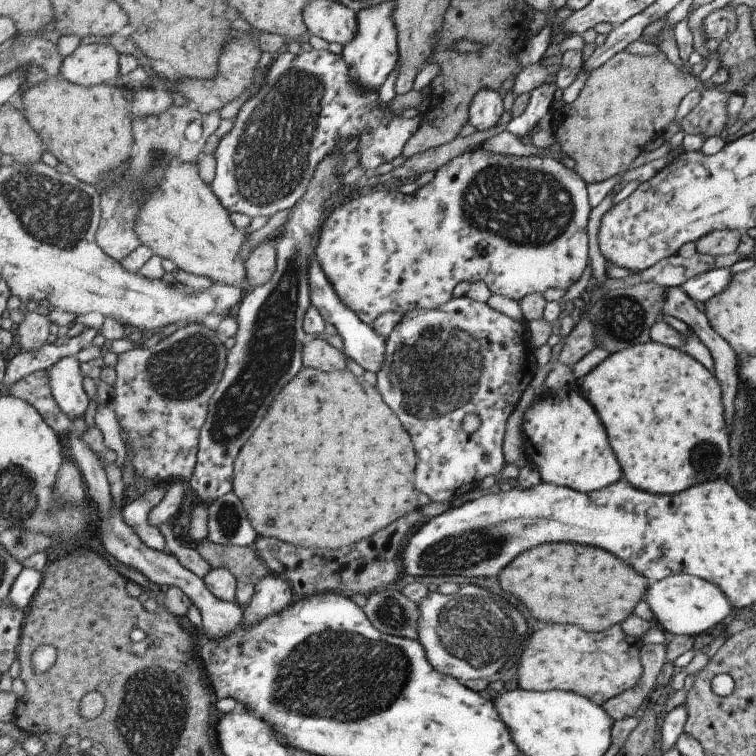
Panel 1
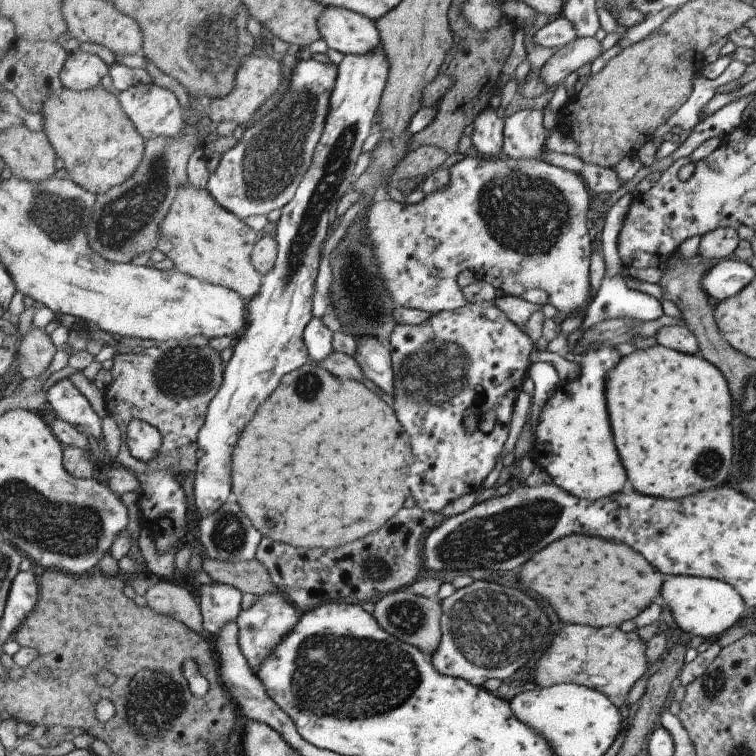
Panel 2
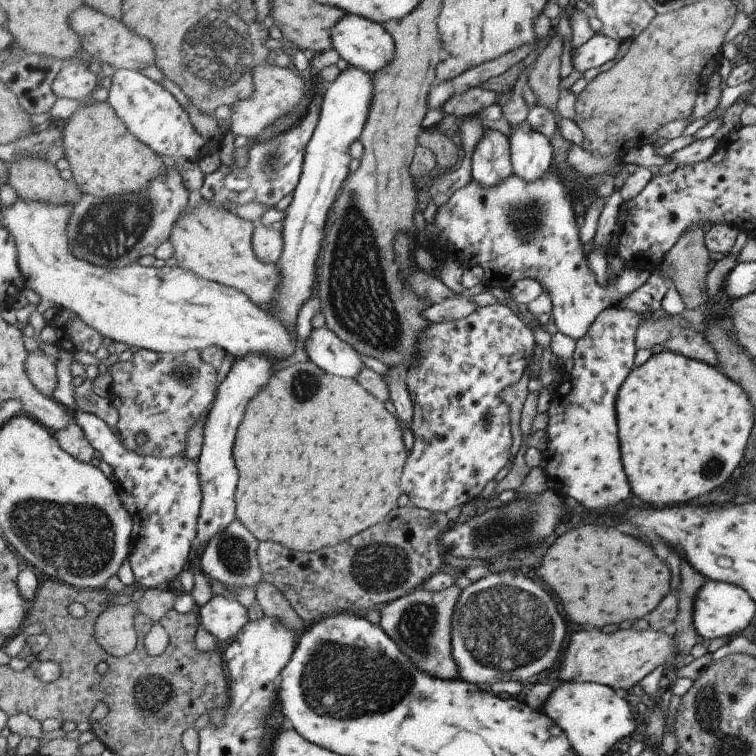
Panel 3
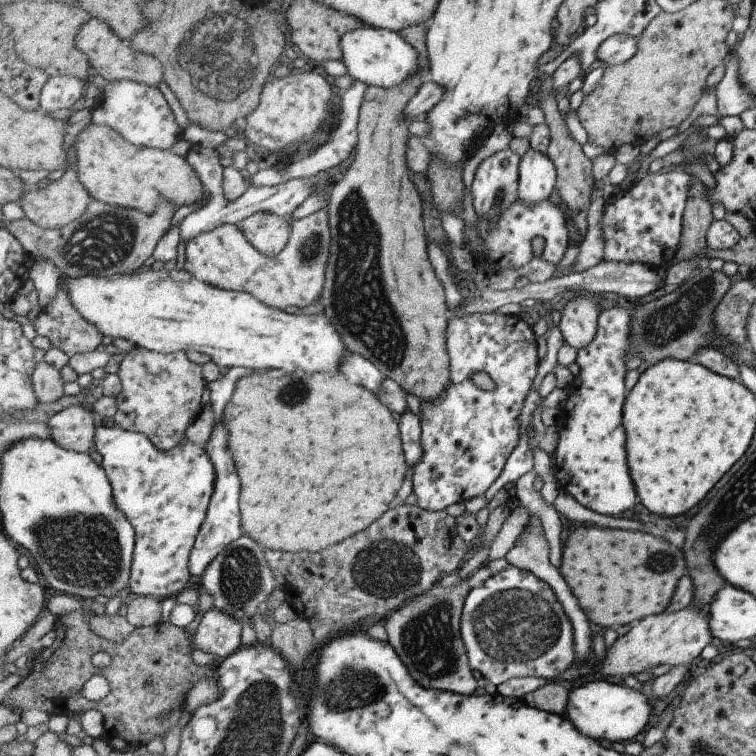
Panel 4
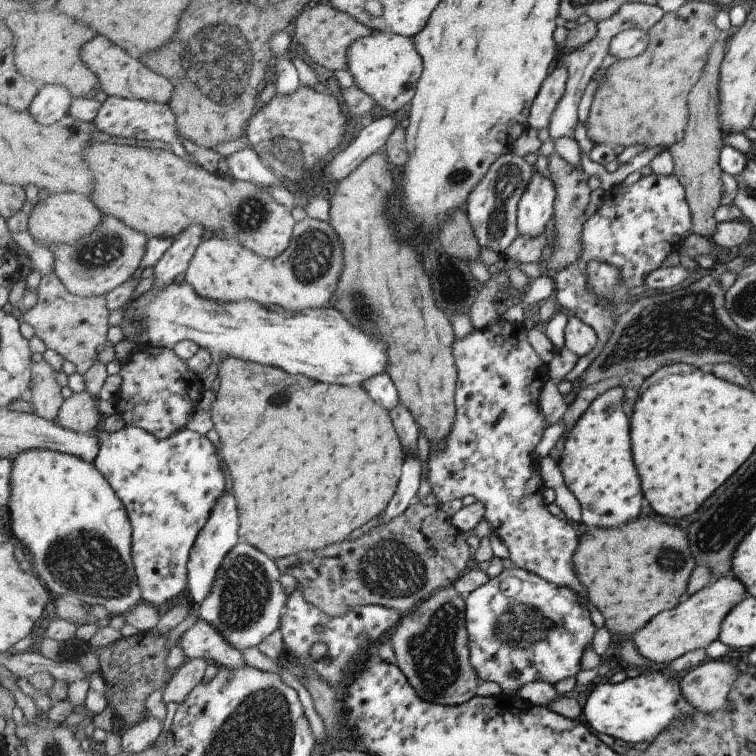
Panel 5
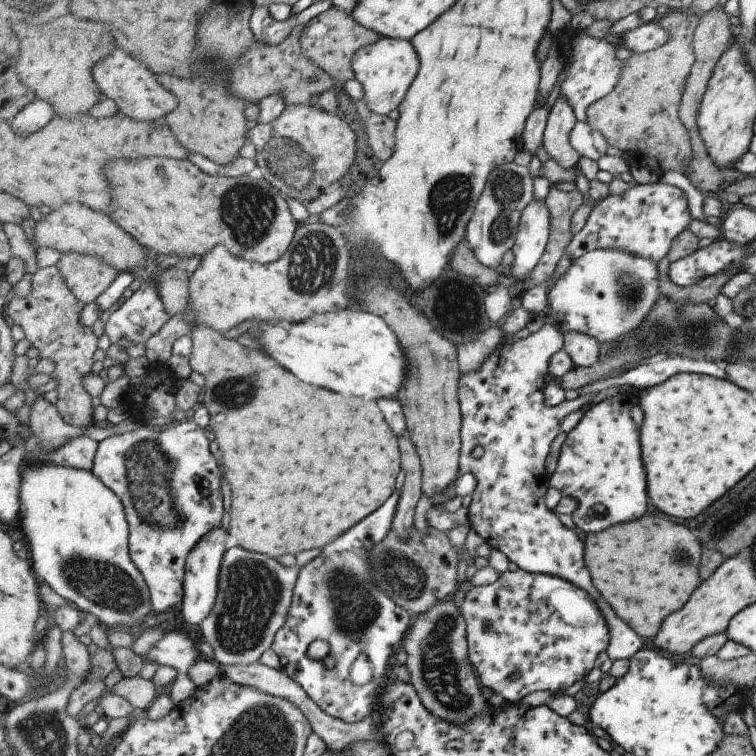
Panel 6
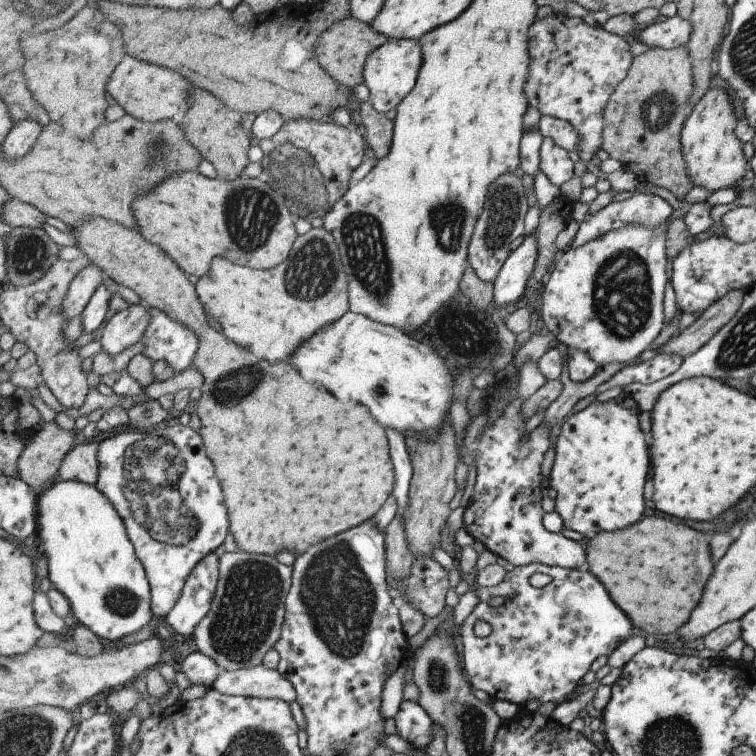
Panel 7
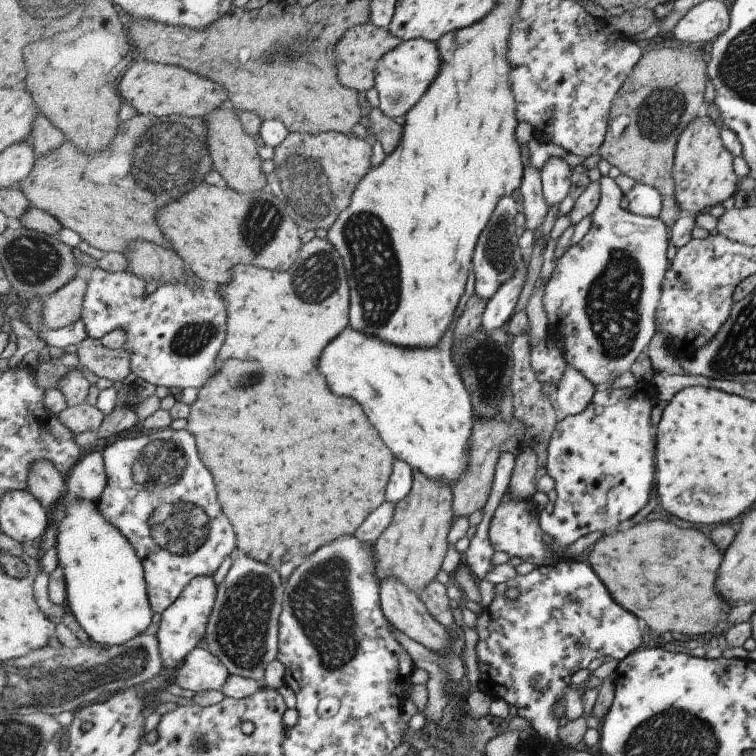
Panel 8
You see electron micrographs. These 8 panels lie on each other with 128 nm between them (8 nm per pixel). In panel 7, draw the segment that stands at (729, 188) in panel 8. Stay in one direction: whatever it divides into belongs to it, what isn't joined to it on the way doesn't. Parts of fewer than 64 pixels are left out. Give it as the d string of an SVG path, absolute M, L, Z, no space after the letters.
M717 80L705 91L705 94L693 105L692 112L684 121L680 134L685 166L694 186L704 186L709 192L719 188L731 188L745 172L745 157L742 142L738 141L734 128L738 120L733 113L732 98L725 84Z

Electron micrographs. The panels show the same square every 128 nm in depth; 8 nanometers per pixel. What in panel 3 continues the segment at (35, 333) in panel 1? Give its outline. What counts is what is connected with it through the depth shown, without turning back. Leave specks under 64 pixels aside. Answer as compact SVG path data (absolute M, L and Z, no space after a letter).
M41 349L28 354L27 374L44 395L51 396L58 385L58 368Z

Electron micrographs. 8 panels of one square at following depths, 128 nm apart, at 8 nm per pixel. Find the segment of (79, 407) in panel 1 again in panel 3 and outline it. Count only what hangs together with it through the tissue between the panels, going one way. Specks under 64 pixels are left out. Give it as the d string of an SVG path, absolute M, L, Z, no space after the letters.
M62 350L57 358L58 385L51 396L69 410L87 435L90 445L112 467L111 478L116 481L123 506L132 514L135 528L132 530L132 553L127 559L135 581L145 589L168 588L169 580L187 566L194 546L193 538L198 535L198 522L204 504L199 462L193 462L187 455L167 458L143 455L140 447L125 444L117 429L109 428L99 416L81 411L77 406L71 374L71 362L75 360L75 354Z

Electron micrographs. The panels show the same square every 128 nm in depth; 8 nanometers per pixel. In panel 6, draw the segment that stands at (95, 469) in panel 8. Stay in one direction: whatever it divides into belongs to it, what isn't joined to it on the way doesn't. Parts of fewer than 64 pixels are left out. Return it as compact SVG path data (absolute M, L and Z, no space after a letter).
M89 435L72 438L66 445L48 452L53 463L76 469L92 470L100 442Z

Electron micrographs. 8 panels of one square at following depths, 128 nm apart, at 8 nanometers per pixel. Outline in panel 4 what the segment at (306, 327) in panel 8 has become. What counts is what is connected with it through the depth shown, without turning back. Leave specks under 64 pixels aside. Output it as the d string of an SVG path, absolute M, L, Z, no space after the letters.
M328 207L293 221L292 228L292 236L283 252L266 257L249 242L239 225L223 223L188 240L181 250L181 265L198 279L222 289L250 292L270 307L287 310L289 306L309 306L323 296L327 278L332 250Z

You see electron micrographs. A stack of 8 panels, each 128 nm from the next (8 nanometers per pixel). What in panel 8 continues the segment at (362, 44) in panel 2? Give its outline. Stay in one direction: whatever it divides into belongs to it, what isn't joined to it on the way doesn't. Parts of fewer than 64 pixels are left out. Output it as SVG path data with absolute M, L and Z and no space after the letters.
M423 38L403 41L396 49L390 50L380 58L376 66L376 86L380 101L379 108L391 118L409 114L409 110L419 102L429 84L441 70L441 56L435 42Z

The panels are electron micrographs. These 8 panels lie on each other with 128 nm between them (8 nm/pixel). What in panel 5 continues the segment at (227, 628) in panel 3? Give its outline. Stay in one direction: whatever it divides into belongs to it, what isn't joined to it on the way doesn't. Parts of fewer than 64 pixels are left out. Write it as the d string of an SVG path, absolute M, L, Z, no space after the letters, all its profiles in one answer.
M200 619L182 636L182 647L187 658L211 659L218 667L238 669L245 666L239 649L222 637L217 627Z

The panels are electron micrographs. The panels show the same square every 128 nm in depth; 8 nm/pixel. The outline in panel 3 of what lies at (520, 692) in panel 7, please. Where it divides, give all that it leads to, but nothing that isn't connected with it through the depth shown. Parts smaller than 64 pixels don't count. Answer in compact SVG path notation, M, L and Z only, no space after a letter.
M509 572L488 573L471 583L460 594L455 616L452 618L453 656L460 668L460 676L480 687L488 687L499 680L515 680L526 684L533 676L557 666L567 640L567 624L559 612L555 598L541 582L526 575Z

